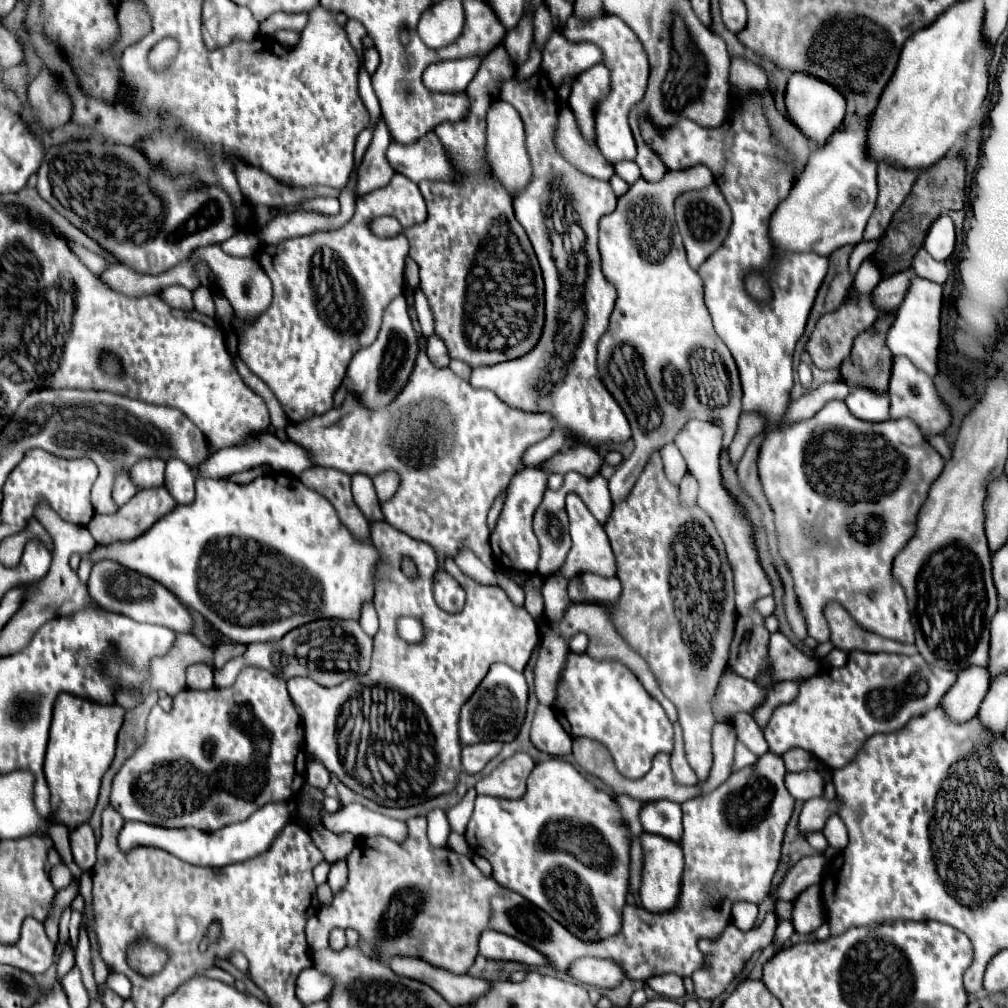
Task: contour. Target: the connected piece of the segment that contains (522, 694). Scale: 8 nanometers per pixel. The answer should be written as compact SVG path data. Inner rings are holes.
M493 664L489 674L477 686L473 696L463 704L459 714L459 738L461 744L477 744L477 742L511 742L519 734L519 728L525 720L527 712L527 698L529 686L525 676L509 668L507 664Z

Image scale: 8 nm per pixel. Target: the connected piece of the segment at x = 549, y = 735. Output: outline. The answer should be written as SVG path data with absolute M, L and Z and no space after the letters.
M537 706L537 714L531 726L533 744L553 756L567 756L571 754L571 736L563 730L559 720L555 718L551 706Z

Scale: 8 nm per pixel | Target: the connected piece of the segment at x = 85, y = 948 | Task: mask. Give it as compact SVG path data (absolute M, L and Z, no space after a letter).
M81 924L79 928L79 946L77 946L77 968L81 970L83 982L87 990L95 996L97 994L97 984L93 980L93 968L91 968L91 950L89 950L89 938L85 932L85 926Z

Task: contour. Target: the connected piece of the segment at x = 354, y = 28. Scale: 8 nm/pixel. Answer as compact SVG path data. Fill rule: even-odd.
M349 20L349 22L347 22L347 26L345 26L345 30L347 30L347 34L349 34L349 40L351 40L351 44L355 46L357 54L359 54L359 60L361 60L361 58L363 58L363 56L361 56L361 52L363 52L361 38L367 34L365 26L363 26L359 20Z

